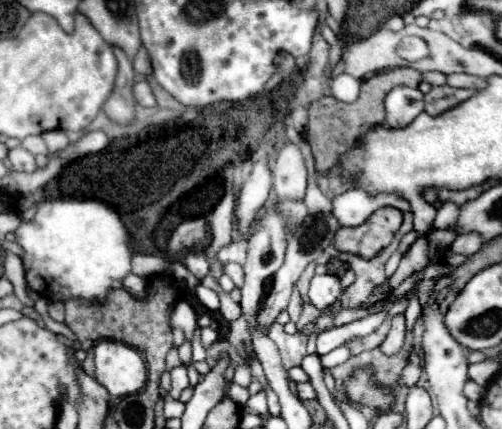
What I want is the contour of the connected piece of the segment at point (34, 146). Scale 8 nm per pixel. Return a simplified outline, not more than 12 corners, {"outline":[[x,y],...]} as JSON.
{"outline":[[41,136],[23,140],[29,152],[47,154]]}

